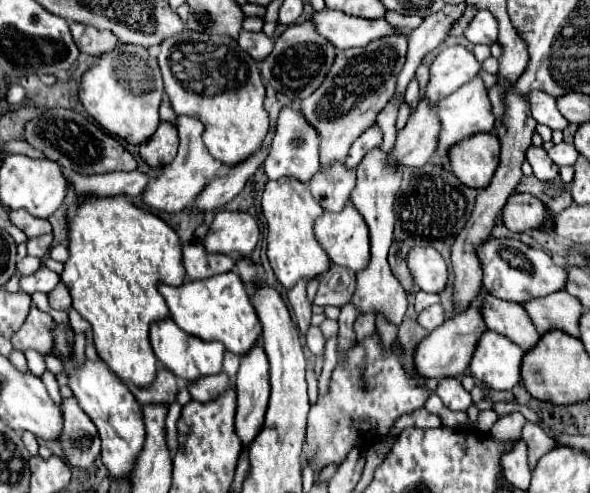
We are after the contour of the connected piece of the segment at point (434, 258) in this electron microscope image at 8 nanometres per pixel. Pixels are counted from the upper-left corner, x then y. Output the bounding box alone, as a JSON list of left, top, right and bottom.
[408,247,448,293]

